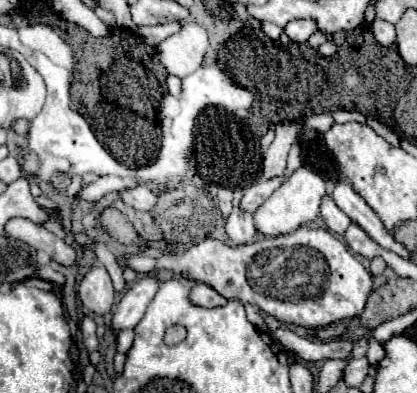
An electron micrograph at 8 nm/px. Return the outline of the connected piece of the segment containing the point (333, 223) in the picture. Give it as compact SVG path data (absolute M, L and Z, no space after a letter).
M326 196L322 200L322 208L320 208L320 216L324 218L326 222L326 228L332 232L332 234L344 234L346 228L350 226L350 218L334 204L334 200L330 196Z

